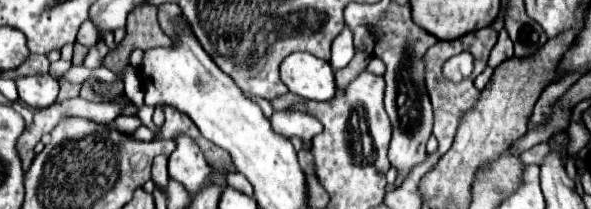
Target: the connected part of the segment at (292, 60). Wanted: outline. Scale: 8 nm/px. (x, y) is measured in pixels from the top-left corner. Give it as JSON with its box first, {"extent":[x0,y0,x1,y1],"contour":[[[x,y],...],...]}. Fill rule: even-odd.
{"extent":[280,52,336,102],"contour":[[[308,52],[290,54],[280,66],[280,78],[292,94],[298,94],[306,100],[326,102],[336,94],[332,66]]]}

